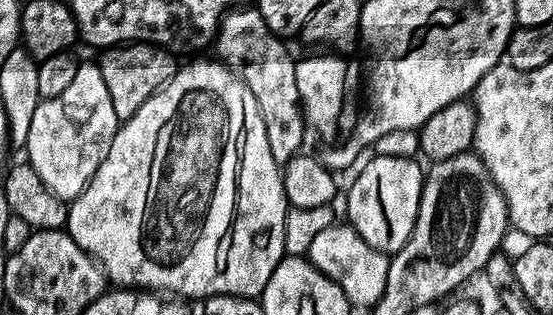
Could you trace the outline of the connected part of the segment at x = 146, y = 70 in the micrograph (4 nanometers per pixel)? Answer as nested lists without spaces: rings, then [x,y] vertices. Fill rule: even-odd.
[[[132,42],[120,46],[111,46],[101,51],[102,59],[97,59],[100,76],[108,88],[112,99],[112,109],[116,111],[119,123],[127,122],[156,91],[165,86],[167,80],[178,71],[179,63],[169,50],[152,46],[148,42]]]

